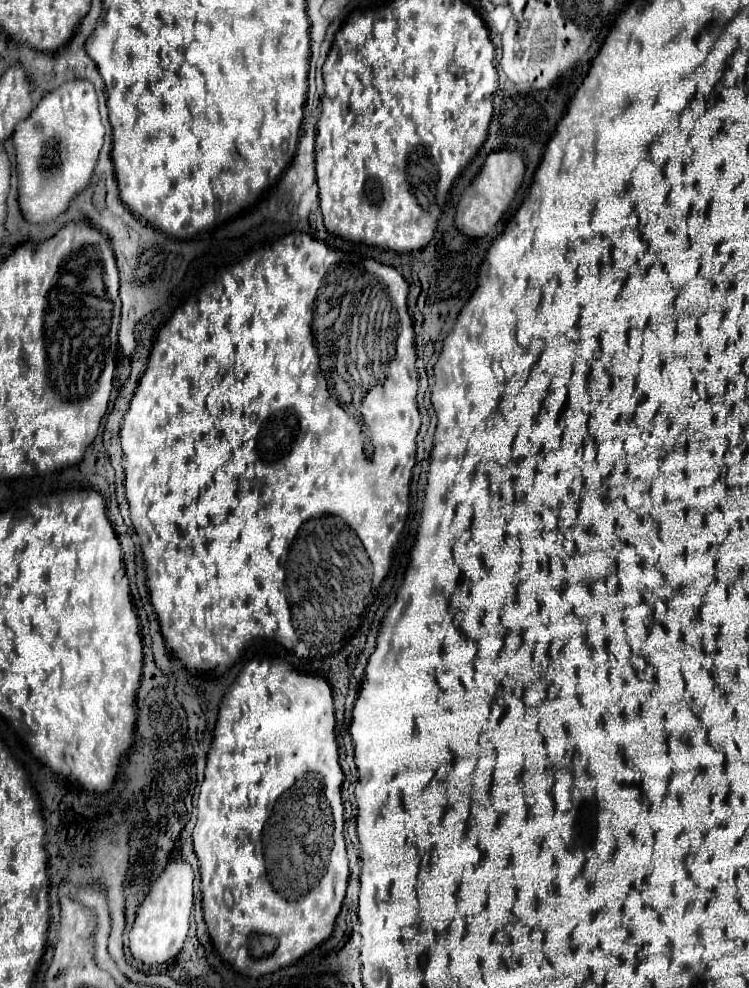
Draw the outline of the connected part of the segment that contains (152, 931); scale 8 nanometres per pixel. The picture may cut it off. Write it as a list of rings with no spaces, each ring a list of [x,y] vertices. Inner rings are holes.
[[[172,858],[160,874],[160,880],[152,884],[152,890],[146,896],[144,904],[138,908],[136,922],[130,930],[130,952],[144,966],[160,966],[172,962],[182,950],[190,928],[192,880],[194,872],[190,864],[186,864],[182,858]]]

